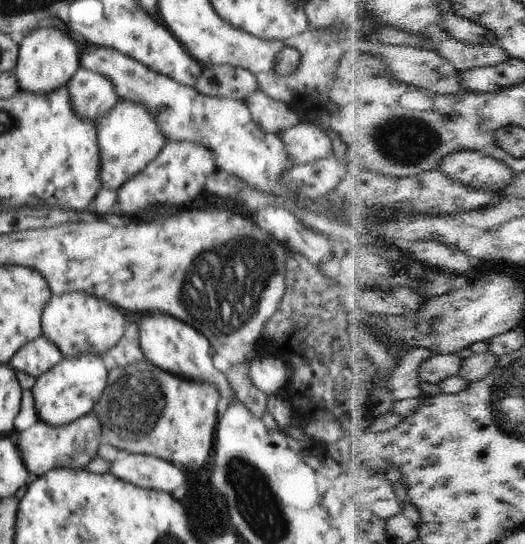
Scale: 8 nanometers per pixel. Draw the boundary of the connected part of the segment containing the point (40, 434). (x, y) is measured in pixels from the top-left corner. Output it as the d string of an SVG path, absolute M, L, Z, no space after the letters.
M93 412L65 425L49 425L38 420L33 426L19 433L17 446L18 450L21 450L20 454L23 456L22 460L27 471L33 472L37 477L47 473L47 470L51 470L53 466L85 470L89 462L97 457L97 448L100 448L101 444L97 440L101 440L100 437L103 438L103 436L99 436L99 432L102 432L102 427Z

